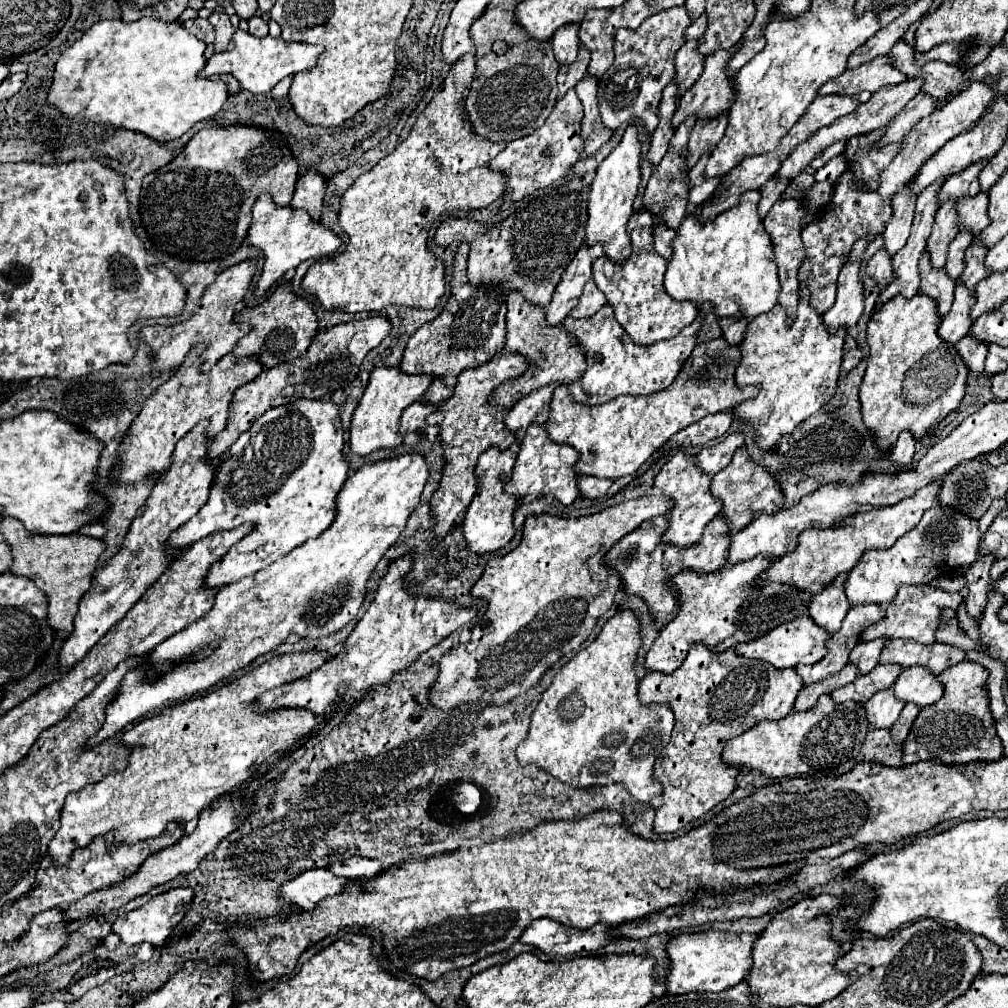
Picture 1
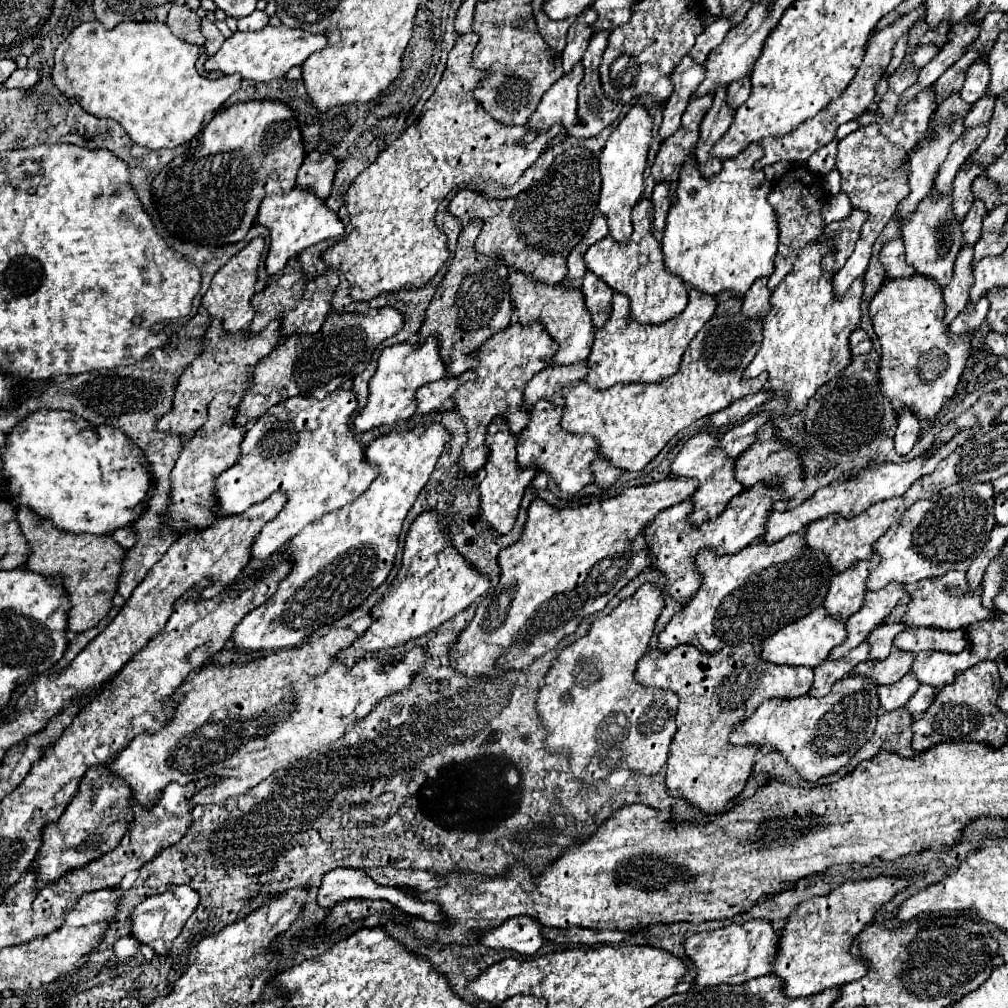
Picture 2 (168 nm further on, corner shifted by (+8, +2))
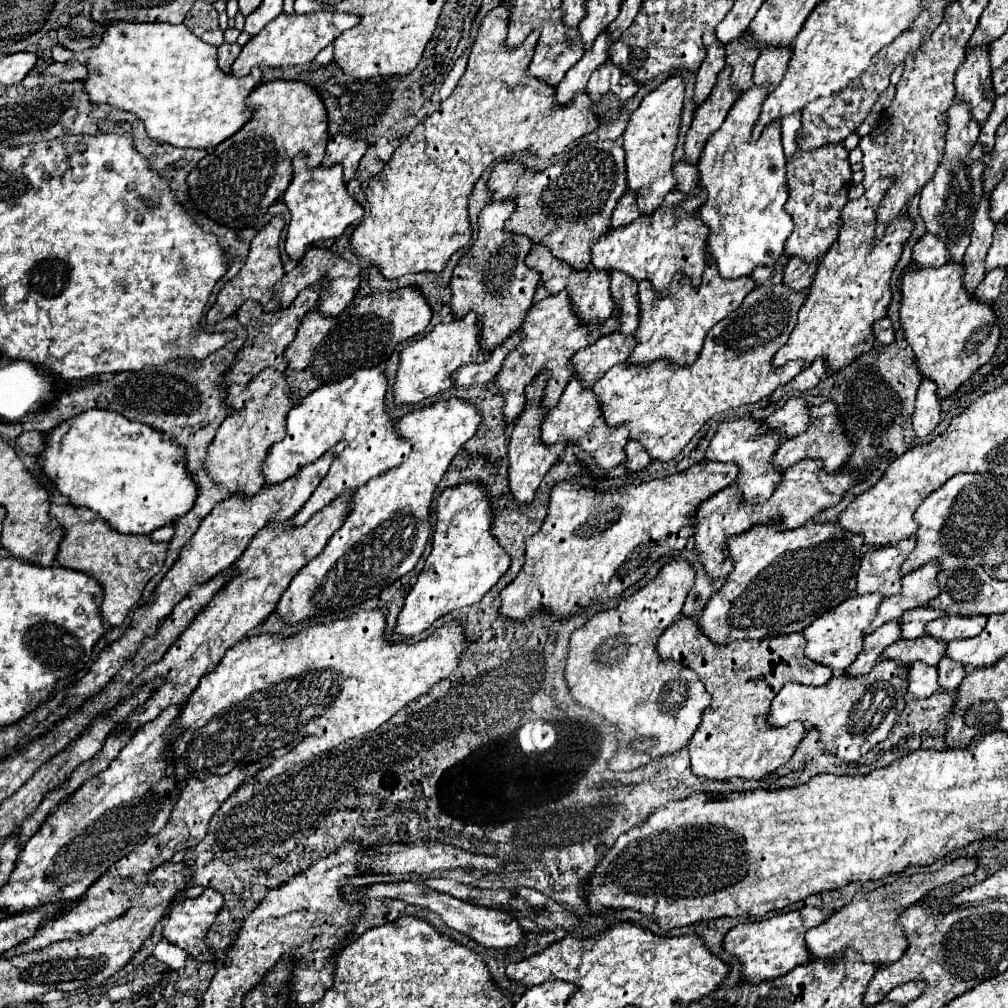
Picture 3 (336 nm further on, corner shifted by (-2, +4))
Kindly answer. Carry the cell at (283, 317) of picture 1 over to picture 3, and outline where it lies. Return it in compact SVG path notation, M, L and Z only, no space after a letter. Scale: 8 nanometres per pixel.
M312 247L306 251L306 255L298 261L298 265L284 275L284 279L288 279L280 289L276 289L274 297L280 303L280 309L286 309L302 289L308 289L316 283L320 283L320 287L324 287L324 291L318 297L318 313L326 315L326 317L336 317L340 315L352 301L358 283L360 283L360 267L352 265L348 261L344 261L342 257L338 257L336 253L328 251L328 249L320 249L320 247Z

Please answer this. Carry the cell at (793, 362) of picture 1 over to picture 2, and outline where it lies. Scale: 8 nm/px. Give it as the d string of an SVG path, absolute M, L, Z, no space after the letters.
M824 237L800 251L794 271L786 275L772 293L772 311L764 319L764 343L758 357L754 357L744 371L746 377L756 377L762 371L770 373L766 389L788 397L786 417L790 417L794 411L802 411L816 389L836 377L852 361L848 339L862 317L860 301L864 293L864 277L856 279L846 295L838 299L832 291L834 273L822 269L822 257L834 253L836 249Z

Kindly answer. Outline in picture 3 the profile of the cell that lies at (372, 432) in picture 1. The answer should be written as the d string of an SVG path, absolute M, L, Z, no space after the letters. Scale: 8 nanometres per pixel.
M468 313L462 319L450 323L438 323L426 337L414 341L400 353L400 365L394 383L394 405L422 403L426 397L436 397L452 387L450 375L468 363L484 363L486 355L478 345L476 315Z

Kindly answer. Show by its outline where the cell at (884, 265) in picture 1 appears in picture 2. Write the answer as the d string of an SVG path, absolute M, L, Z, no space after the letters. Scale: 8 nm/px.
M894 239L884 245L880 251L880 261L888 269L888 277L910 277L914 275L914 267L906 263L906 251L904 251L904 241Z

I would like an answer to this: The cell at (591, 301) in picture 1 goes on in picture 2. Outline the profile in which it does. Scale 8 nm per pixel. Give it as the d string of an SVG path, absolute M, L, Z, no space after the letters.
M588 271L584 275L582 291L584 291L586 307L588 307L590 315L592 315L594 327L604 327L606 321L610 319L614 289L610 289L602 279L598 279L598 275L594 275L592 271Z

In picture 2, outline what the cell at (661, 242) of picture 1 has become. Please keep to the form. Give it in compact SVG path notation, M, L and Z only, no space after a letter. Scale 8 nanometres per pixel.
M656 183L654 193L652 193L652 201L654 201L654 227L656 227L656 239L662 239L662 231L664 231L664 223L666 223L666 213L670 207L670 183Z

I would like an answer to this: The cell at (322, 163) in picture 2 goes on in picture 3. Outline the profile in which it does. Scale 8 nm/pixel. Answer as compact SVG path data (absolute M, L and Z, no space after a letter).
M336 135L328 141L326 145L326 155L322 161L322 167L332 167L332 165L342 165L344 169L344 181L348 183L358 167L358 161L366 153L368 145L366 141L354 141L344 135Z

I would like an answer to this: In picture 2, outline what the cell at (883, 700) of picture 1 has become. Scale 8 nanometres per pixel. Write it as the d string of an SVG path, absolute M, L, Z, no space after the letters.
M912 673L904 675L900 681L896 681L892 685L880 685L878 687L880 707L884 711L894 711L894 709L904 707L910 701L910 697L916 693L918 687L920 687L920 683Z

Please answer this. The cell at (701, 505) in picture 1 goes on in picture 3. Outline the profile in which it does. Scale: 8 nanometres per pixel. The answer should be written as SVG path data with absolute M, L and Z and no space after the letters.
M736 419L730 423L718 425L718 431L712 437L712 441L704 453L704 461L736 463L740 469L740 473L736 477L736 485L742 491L742 501L744 503L762 503L772 495L774 487L780 483L780 473L774 471L770 465L772 453L776 451L776 447L780 443L782 443L782 439L778 435L772 435L772 431L762 425L762 421Z

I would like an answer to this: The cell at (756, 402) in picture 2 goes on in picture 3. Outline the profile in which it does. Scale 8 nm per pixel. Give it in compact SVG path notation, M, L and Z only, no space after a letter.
M818 359L814 361L810 367L804 367L792 381L788 381L786 385L778 387L770 397L768 397L768 405L776 405L784 395L790 395L790 393L798 393L798 391L806 391L806 389L812 389L818 385L818 381L826 375L826 369L824 369L824 361Z

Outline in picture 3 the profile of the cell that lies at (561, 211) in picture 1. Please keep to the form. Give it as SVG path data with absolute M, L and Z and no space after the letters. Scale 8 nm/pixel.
M582 137L576 141L576 145L566 151L558 163L550 165L542 173L528 173L518 163L496 163L490 179L486 183L492 201L512 199L516 203L514 213L508 217L504 231L506 233L520 233L526 235L532 243L544 245L550 249L556 259L568 263L576 271L582 271L590 263L590 247L596 241L596 237L604 235L610 227L610 215L616 207L616 201L620 195L626 193L626 169L624 169L624 149L620 141L594 141L588 137Z

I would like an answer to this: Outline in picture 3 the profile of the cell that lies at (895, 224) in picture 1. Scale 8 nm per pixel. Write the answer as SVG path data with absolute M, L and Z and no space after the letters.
M988 47L974 49L966 55L960 71L956 73L956 97L970 105L972 121L982 125L988 119L992 109L994 93L990 83L990 65L988 65Z

